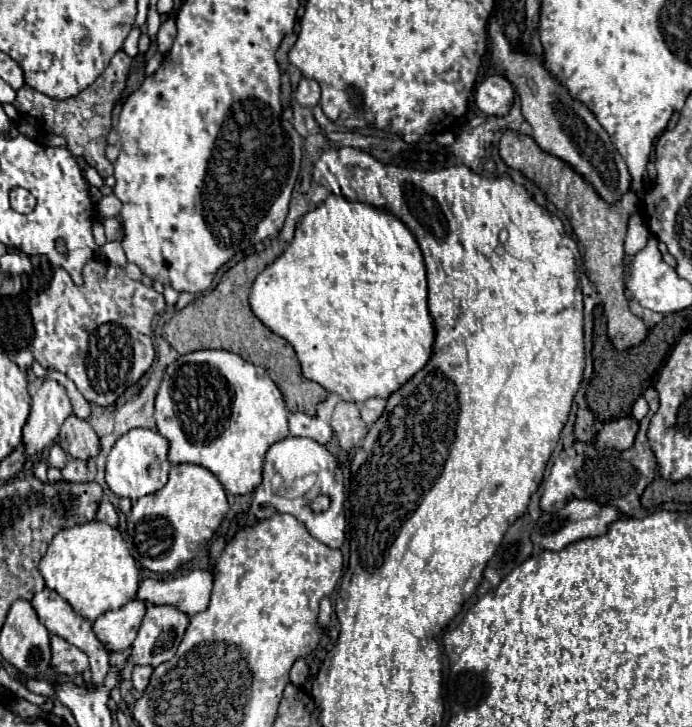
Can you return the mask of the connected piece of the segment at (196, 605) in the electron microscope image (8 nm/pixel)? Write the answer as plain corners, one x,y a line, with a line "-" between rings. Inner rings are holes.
196,569
188,575
170,581
144,579
138,589
138,599
154,605
174,605
186,615
196,615
208,609
212,593
212,571

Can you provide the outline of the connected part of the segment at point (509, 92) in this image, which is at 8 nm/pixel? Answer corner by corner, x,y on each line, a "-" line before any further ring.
490,75
476,89
476,105
486,115
508,115
514,101
514,89
502,75

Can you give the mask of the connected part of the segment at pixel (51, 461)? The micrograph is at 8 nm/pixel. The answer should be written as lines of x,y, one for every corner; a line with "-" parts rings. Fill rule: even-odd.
56,443
52,449
50,449
50,455
48,455
48,467
56,467
56,469
62,469
66,465
68,457
66,453
60,449
60,445

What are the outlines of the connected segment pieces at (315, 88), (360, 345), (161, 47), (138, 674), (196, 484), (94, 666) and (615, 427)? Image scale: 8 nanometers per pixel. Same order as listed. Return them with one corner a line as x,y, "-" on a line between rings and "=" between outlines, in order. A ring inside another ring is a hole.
302,77
300,85
296,89
296,101
302,107
314,107
314,105
318,105
318,101
320,101
320,85
318,85
318,81
=
328,195
328,199
322,205
308,211
300,219
300,223
296,227
296,235
294,235
292,243
288,245
288,249
256,277
252,291
250,291
250,307
252,307
254,315
266,327
270,327
270,331
284,337
294,347
298,361
302,365
302,375
306,379
320,383
328,393
338,393
344,401
364,403
364,401
368,401
368,397
388,399
392,393
396,393
396,389
400,389
400,385
404,385
404,381
410,381
432,357
432,345
434,345
436,331
434,331
434,321
430,317
430,311
428,311
426,267
424,267
422,251
420,251
414,235
408,231
408,227
398,217
394,217
386,209
380,209
380,207
374,207
368,203
348,201
346,197
=
168,17
168,19
162,23
160,31
158,31
158,51
160,51
160,53
168,53
168,49
170,49
172,43
174,43
174,37
176,37
176,23
174,23
172,17
=
136,665
134,667
134,671
132,671
132,683
134,683
136,691
144,693
144,689
148,687
150,675
152,675
152,667
150,665
=
174,465
168,483
160,491
132,503
126,527
132,541
132,557
154,573
172,573
182,563
194,559
202,543
210,541
226,511
226,491
208,469
200,465
=
44,587
40,593
34,595
32,599
32,607
36,609
38,613
38,619
46,625
46,629
52,633
52,635
58,635
62,639
66,639
70,645
76,645
80,651
84,651
90,659
90,671
92,671
92,679
96,685
102,685
106,673
108,673
108,667
110,667
110,651
104,647
104,643
98,641
96,633
92,633
92,623
88,619
84,619
80,613
76,613
56,591
=
622,417
616,421
610,421
602,427
602,431
596,437
596,447
612,447
618,451
624,451
634,445
638,433
638,421
634,417

